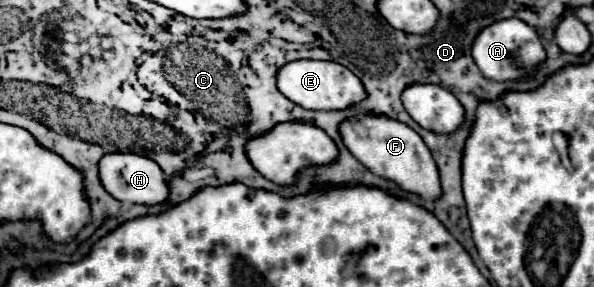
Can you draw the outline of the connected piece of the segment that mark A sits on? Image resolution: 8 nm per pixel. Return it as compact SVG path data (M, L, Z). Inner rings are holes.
M510 17L484 27L476 35L472 43L472 57L478 69L482 69L486 77L494 81L516 81L516 79L528 77L536 69L536 65L546 59L546 51L534 27L520 21L518 17Z

